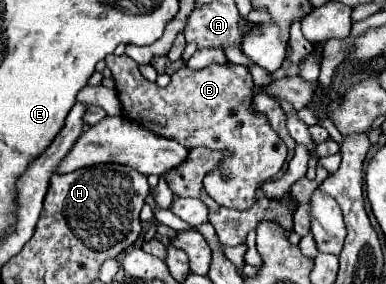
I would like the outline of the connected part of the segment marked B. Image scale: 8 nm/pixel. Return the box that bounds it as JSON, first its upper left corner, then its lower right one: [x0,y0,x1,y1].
[105,55,287,211]

